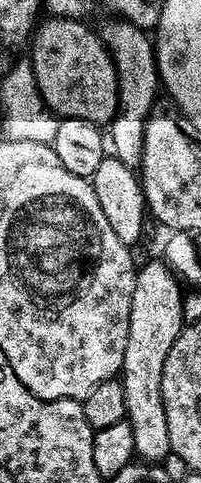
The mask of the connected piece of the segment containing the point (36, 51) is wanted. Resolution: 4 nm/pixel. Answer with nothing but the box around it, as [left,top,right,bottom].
[30,18,120,126]

